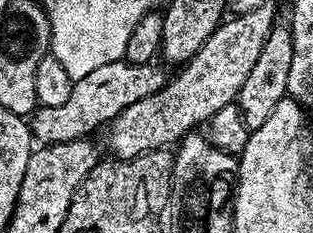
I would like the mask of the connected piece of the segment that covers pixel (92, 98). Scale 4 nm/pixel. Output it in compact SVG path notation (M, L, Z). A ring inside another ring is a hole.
M121 59L97 67L90 71L90 75L75 78L66 103L59 107L40 105L31 114L30 128L33 138L40 145L53 145L78 141L92 135L95 129L103 130L118 114L126 111L130 103L138 103L138 99L146 99L146 95L154 95L154 91L163 87L166 74L158 66L156 63L139 65Z

